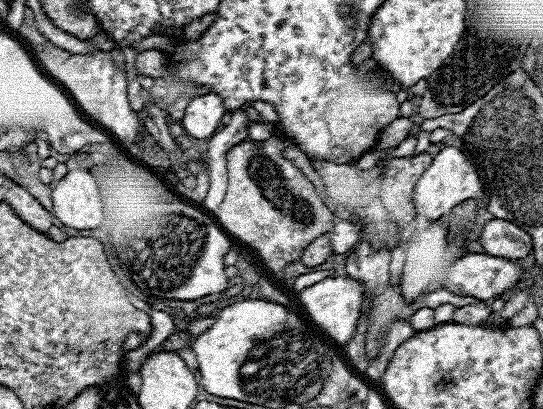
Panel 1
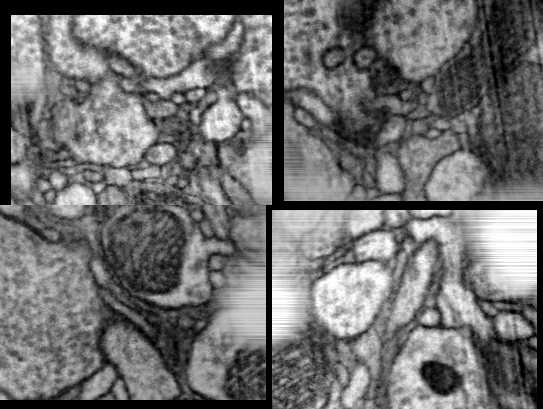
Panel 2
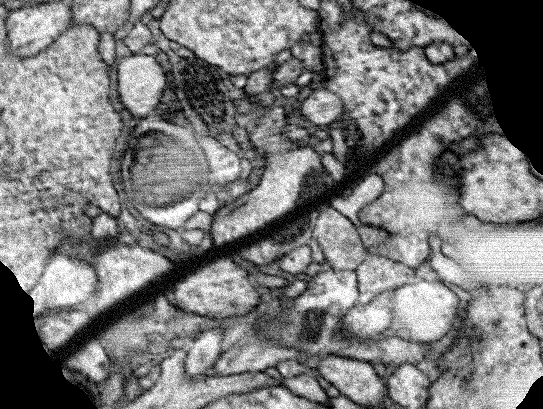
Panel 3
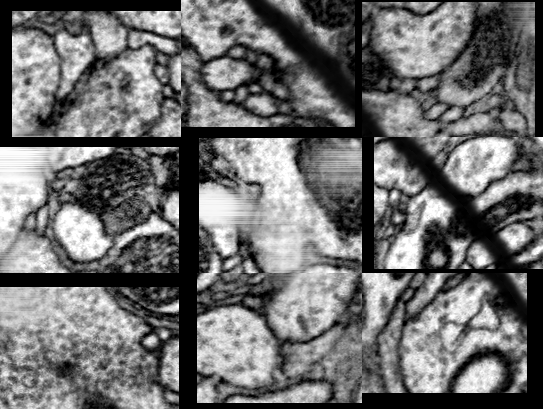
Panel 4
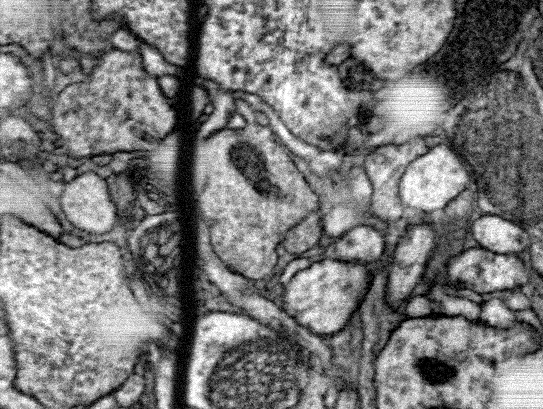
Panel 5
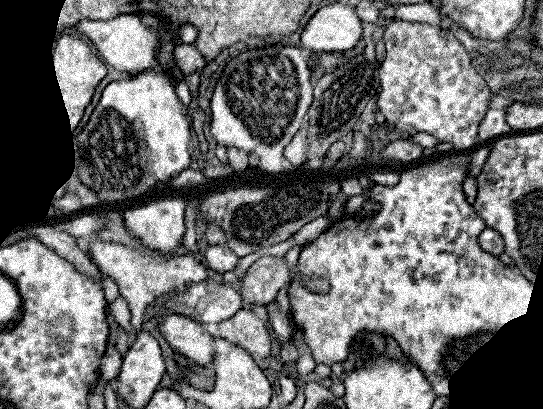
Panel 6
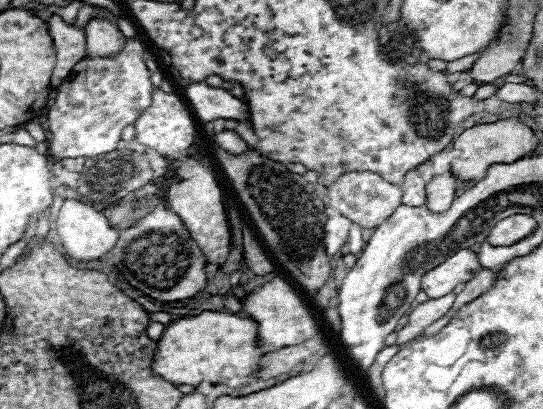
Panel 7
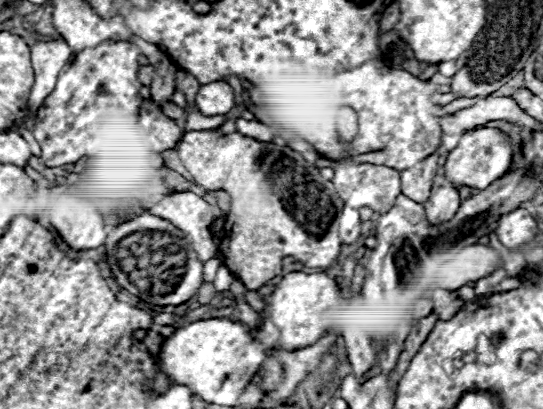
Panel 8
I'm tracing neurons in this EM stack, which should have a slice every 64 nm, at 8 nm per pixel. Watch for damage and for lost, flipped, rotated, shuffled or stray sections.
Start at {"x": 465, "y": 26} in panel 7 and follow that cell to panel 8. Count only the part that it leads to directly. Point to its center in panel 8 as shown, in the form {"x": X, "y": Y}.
{"x": 439, "y": 29}

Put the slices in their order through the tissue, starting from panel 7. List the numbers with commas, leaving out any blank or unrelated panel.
7, 4, 8, 3, 6, 1, 5, 2

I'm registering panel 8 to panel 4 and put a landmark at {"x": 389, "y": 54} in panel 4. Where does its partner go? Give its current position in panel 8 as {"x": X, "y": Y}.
{"x": 420, "y": 32}

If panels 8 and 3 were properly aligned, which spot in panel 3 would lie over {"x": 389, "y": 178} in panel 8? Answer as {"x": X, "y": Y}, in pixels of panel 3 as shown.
{"x": 358, "y": 256}

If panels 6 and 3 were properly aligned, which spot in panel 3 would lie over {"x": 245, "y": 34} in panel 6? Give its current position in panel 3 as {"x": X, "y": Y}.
{"x": 108, "y": 160}

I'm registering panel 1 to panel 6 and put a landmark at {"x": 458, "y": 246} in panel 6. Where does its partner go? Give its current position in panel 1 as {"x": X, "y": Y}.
{"x": 258, "y": 11}

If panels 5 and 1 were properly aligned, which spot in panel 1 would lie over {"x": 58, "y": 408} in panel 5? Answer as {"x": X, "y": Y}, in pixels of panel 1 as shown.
{"x": 38, "y": 402}

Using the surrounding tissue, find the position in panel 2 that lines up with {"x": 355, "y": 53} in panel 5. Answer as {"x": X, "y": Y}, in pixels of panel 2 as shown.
{"x": 388, "y": 50}

